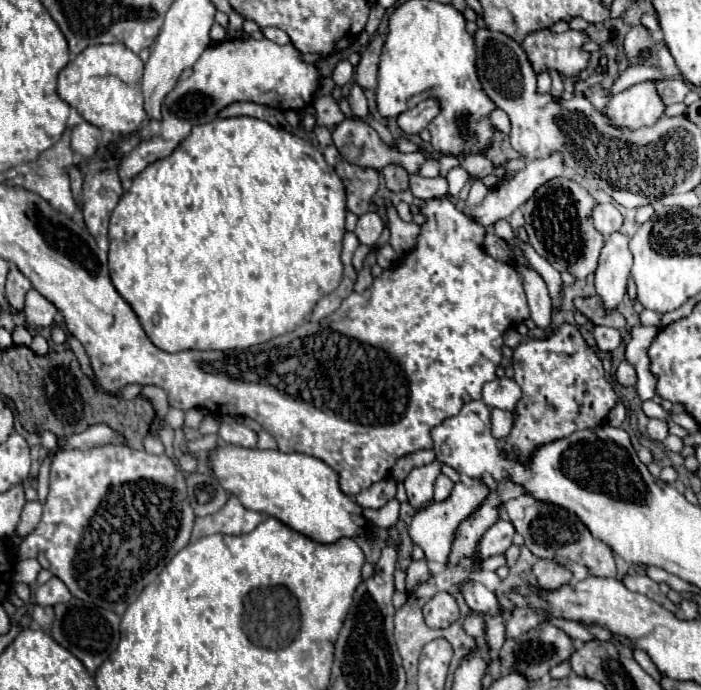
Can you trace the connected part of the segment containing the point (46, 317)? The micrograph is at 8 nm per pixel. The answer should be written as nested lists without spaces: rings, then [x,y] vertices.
[[[30,288],[26,294],[26,306],[24,306],[26,324],[30,328],[50,328],[56,316],[56,306],[48,302],[38,290]]]

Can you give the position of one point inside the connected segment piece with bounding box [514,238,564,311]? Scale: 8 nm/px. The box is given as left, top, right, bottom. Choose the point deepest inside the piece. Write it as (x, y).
(552, 277)

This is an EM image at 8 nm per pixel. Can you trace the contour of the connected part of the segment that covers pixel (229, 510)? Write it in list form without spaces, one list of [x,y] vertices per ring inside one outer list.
[[[230,496],[222,510],[194,520],[192,542],[202,536],[210,536],[210,534],[218,534],[218,532],[220,534],[252,532],[260,522],[262,522],[262,514],[244,508],[236,496]]]

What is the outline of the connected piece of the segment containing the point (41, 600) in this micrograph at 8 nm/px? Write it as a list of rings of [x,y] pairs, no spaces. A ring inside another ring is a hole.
[[[56,576],[50,578],[46,584],[42,584],[38,590],[36,590],[36,602],[40,606],[54,606],[54,604],[60,604],[60,602],[66,602],[70,600],[70,590],[66,588],[66,584],[62,584],[62,580],[58,580]]]

